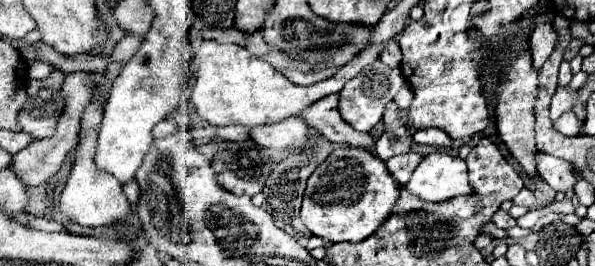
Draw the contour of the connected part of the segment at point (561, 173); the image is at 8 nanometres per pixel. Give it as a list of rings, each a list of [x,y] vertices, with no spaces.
[[[538,154],[538,174],[544,182],[548,182],[554,190],[558,192],[568,192],[576,186],[578,176],[576,170],[570,162],[556,158],[556,156],[548,156],[548,154]]]

